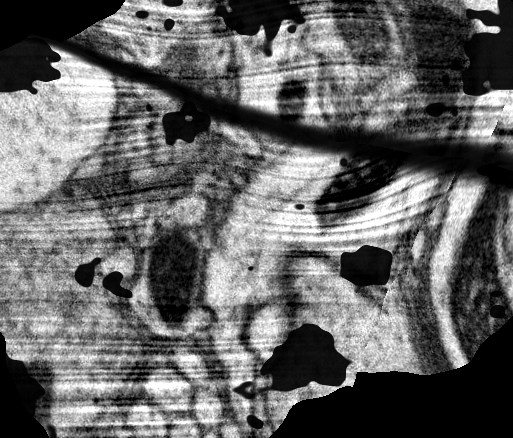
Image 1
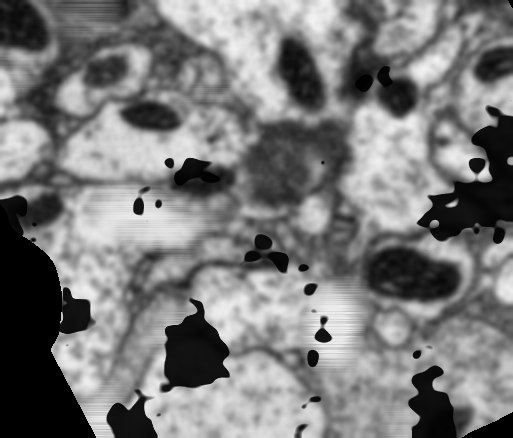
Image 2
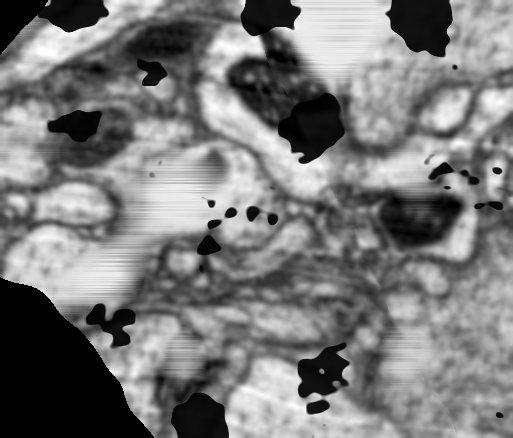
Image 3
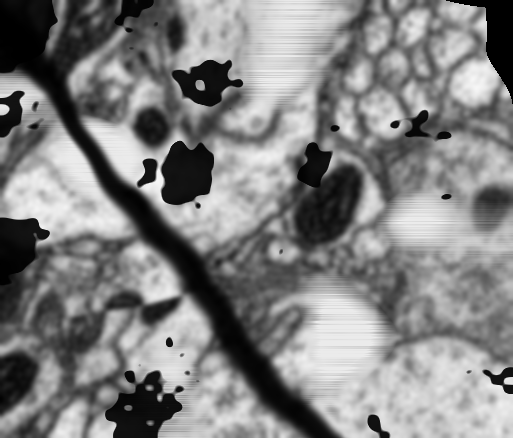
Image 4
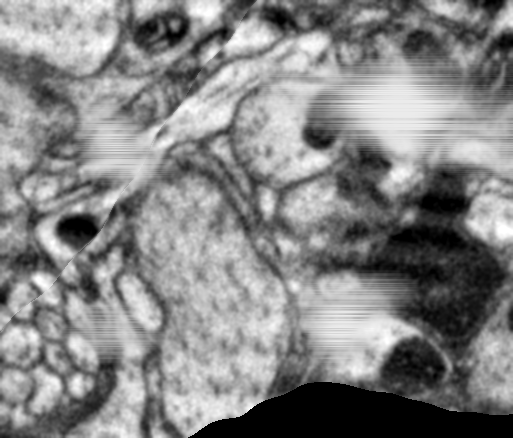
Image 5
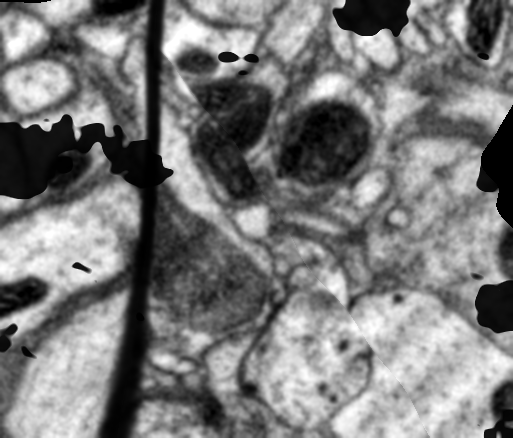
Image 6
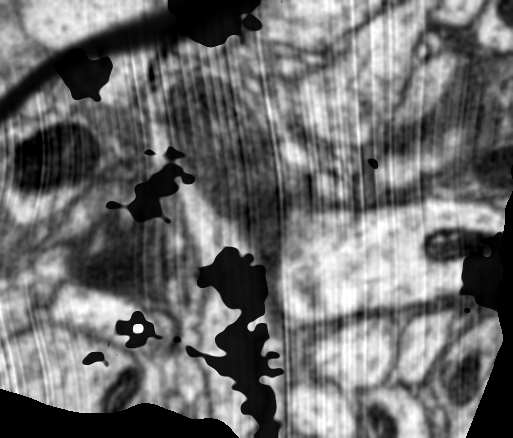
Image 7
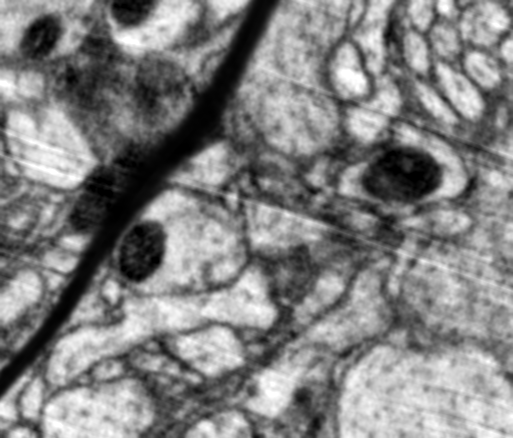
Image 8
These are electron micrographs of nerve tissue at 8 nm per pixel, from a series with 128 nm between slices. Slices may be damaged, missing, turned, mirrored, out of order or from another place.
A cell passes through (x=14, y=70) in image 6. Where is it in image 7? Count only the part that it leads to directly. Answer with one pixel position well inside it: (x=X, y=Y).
(x=322, y=409)

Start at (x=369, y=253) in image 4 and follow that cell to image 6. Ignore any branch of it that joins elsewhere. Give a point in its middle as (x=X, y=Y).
(x=371, y=186)

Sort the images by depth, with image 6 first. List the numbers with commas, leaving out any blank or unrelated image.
6, 7, 2, 4, 1, 3, 8, 5

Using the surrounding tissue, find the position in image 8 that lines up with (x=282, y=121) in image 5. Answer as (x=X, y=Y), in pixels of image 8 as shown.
(x=188, y=242)

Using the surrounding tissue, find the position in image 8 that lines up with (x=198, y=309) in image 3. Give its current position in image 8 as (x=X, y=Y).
(x=252, y=377)

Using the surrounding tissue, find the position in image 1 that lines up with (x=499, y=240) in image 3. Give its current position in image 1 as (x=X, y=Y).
(x=122, y=341)

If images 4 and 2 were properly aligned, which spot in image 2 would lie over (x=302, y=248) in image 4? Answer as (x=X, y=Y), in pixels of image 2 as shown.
(x=357, y=283)

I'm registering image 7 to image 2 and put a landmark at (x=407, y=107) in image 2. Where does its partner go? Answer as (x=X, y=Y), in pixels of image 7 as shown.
(x=157, y=290)

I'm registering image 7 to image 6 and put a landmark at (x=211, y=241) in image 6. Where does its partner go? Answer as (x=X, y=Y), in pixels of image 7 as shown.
(x=210, y=183)

